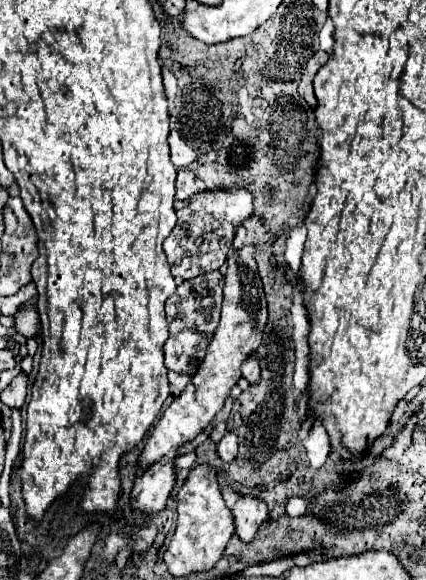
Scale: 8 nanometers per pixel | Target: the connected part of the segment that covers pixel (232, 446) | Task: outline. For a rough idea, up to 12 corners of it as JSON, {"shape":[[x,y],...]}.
{"shape":[[228,432],[218,442],[218,456],[232,462],[238,454],[238,438]]}

